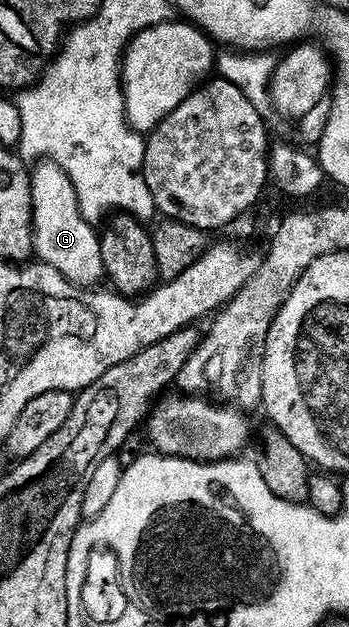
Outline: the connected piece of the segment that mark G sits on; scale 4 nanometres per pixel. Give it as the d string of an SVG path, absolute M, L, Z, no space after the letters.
M42 161L32 171L32 201L34 202L34 250L37 258L56 269L83 289L94 289L103 282L106 266L100 253L99 232L82 215L72 181L55 163Z

